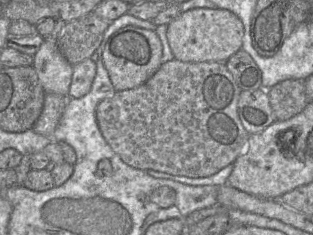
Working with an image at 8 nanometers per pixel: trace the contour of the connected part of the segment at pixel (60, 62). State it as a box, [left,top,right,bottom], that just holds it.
[32,39,73,96]

